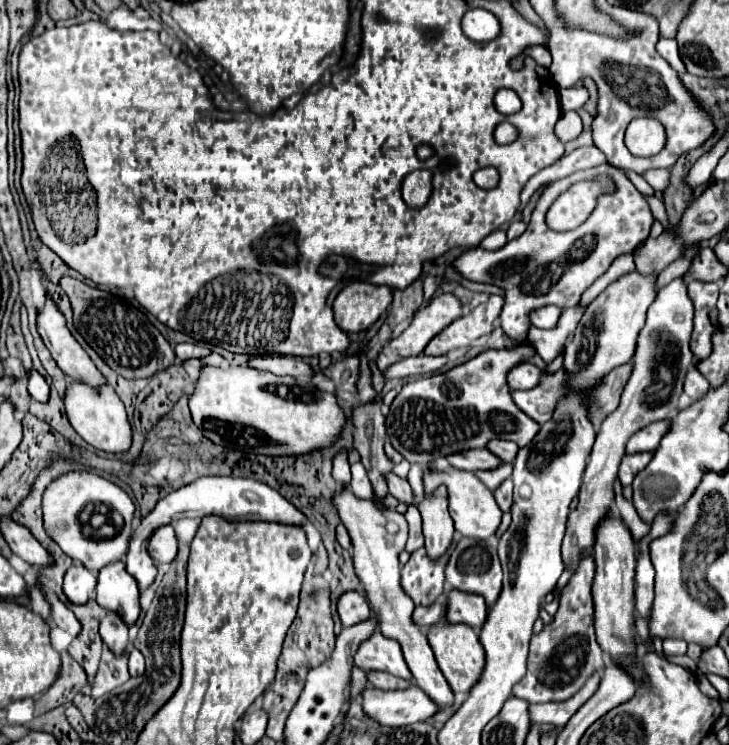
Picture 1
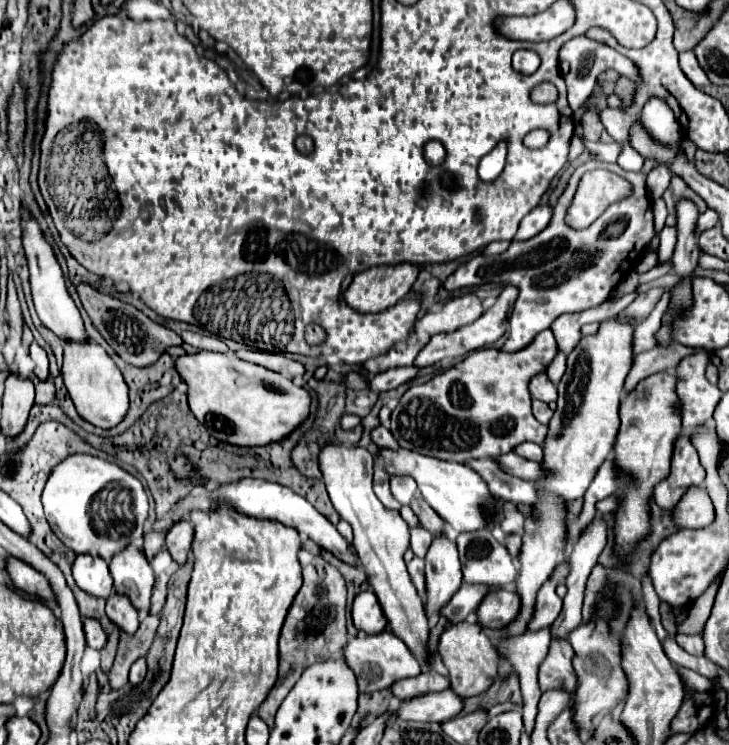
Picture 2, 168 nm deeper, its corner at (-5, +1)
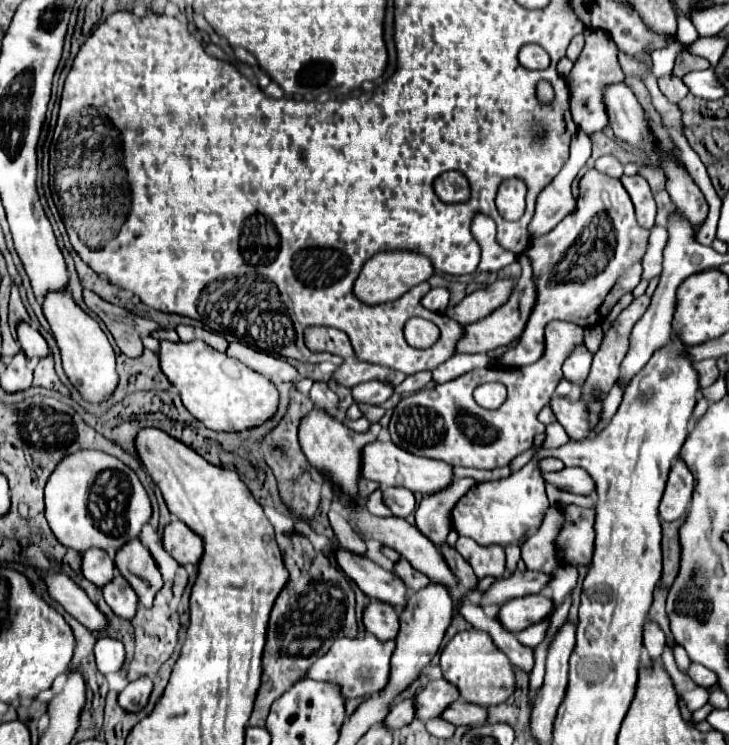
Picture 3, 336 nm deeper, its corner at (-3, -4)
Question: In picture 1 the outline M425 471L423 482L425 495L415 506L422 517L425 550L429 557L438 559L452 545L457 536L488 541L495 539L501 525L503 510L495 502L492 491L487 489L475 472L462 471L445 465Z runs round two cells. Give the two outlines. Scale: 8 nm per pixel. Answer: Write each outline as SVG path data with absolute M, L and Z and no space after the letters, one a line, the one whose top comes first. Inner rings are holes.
M448 465L444 466L445 469L440 469L440 467L428 472L425 471L424 493L429 494L439 485L447 486L449 513L454 521L456 535L485 541L495 539L494 536L501 525L503 510L495 502L492 491L487 489L480 479L477 479L475 472L462 471Z
M439 485L417 500L415 506L422 517L425 550L429 557L438 559L456 539L454 521L449 513L447 486Z

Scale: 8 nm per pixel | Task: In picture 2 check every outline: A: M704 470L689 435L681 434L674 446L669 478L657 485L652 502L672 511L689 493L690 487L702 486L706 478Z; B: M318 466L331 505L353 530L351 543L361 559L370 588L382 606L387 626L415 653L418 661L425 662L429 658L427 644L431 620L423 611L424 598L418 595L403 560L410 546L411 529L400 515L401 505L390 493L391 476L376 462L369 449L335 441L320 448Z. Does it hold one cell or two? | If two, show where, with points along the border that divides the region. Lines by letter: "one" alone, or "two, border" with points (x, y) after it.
A: one
B: two, border (376, 462), (373, 465), (372, 490), (377, 499), (386, 507), (399, 511)

